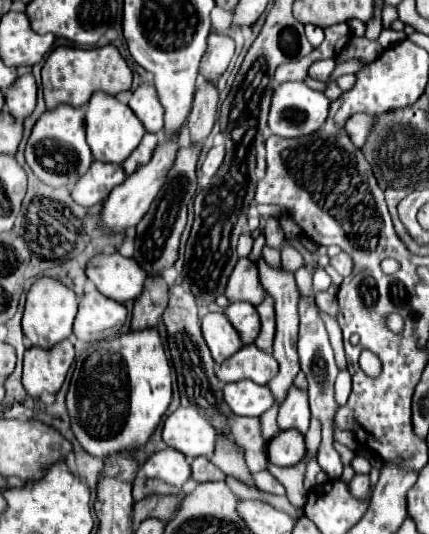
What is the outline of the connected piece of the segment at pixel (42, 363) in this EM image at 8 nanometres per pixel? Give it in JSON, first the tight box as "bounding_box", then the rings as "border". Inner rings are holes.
{"bounding_box":[22,339,74,397],"border":[[[64,339],[52,349],[40,349],[40,347],[26,349],[22,385],[28,391],[28,395],[40,397],[44,391],[58,393],[72,361],[74,361],[74,347],[70,339]]]}

